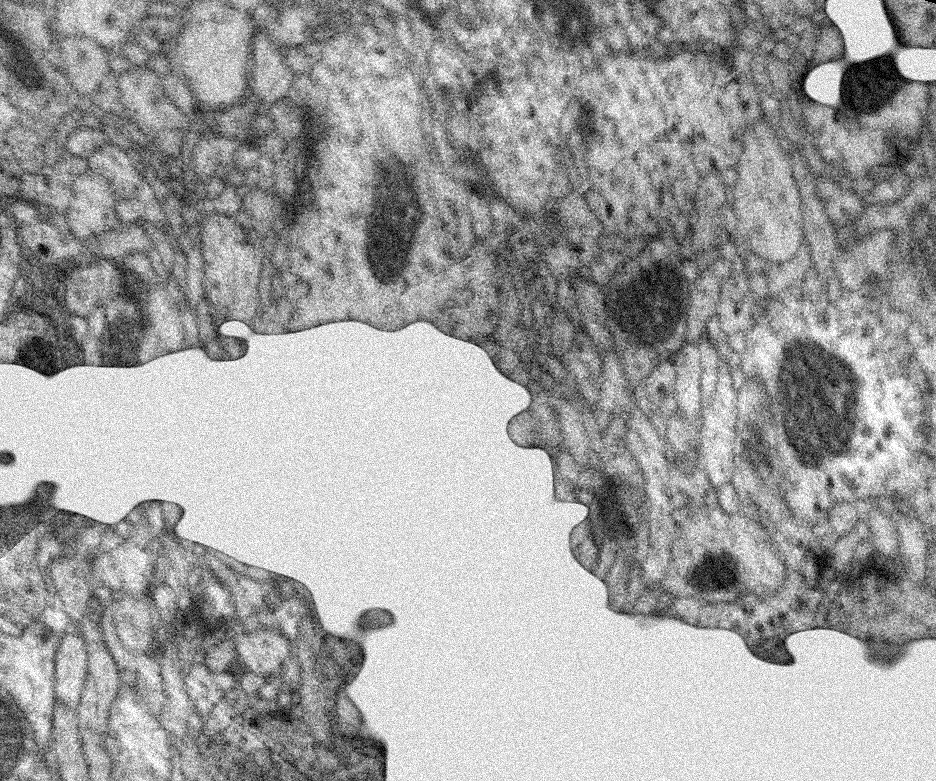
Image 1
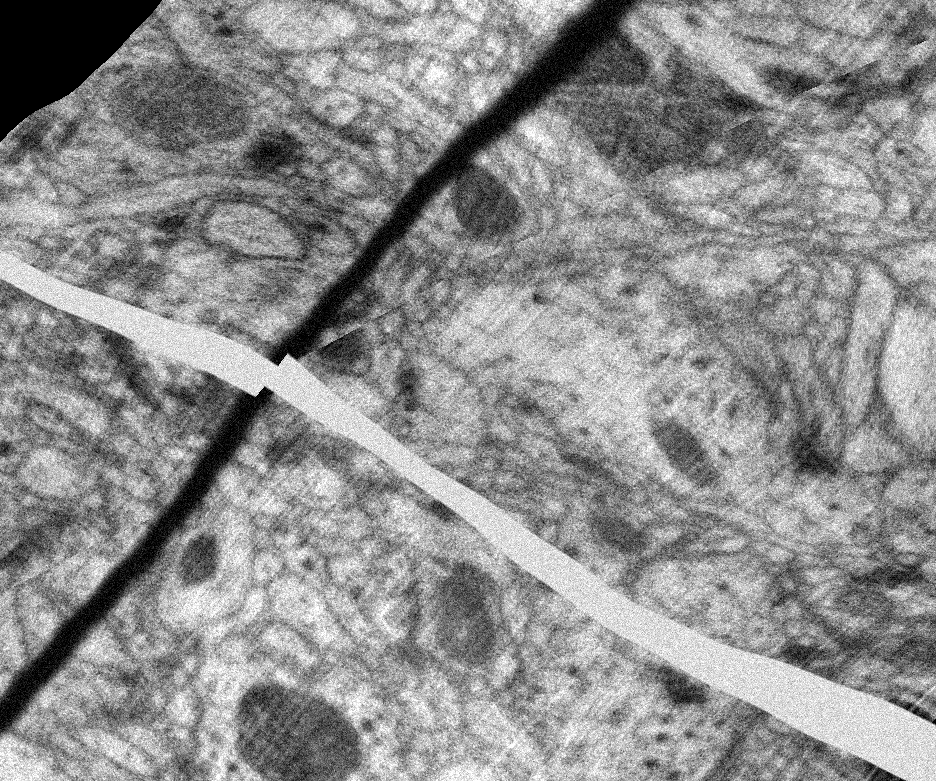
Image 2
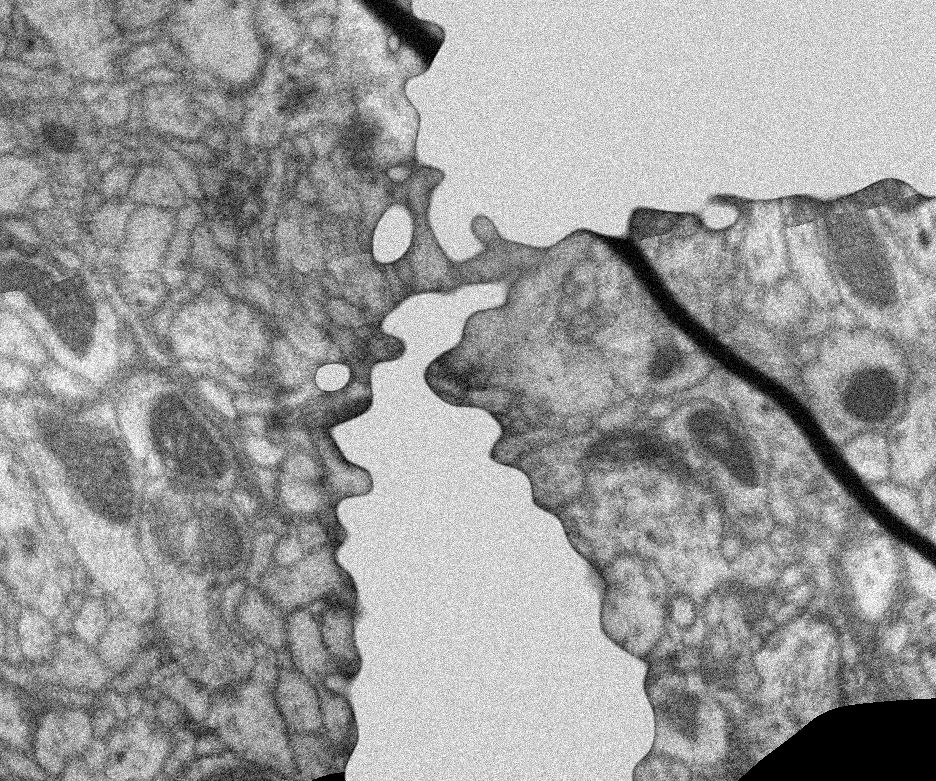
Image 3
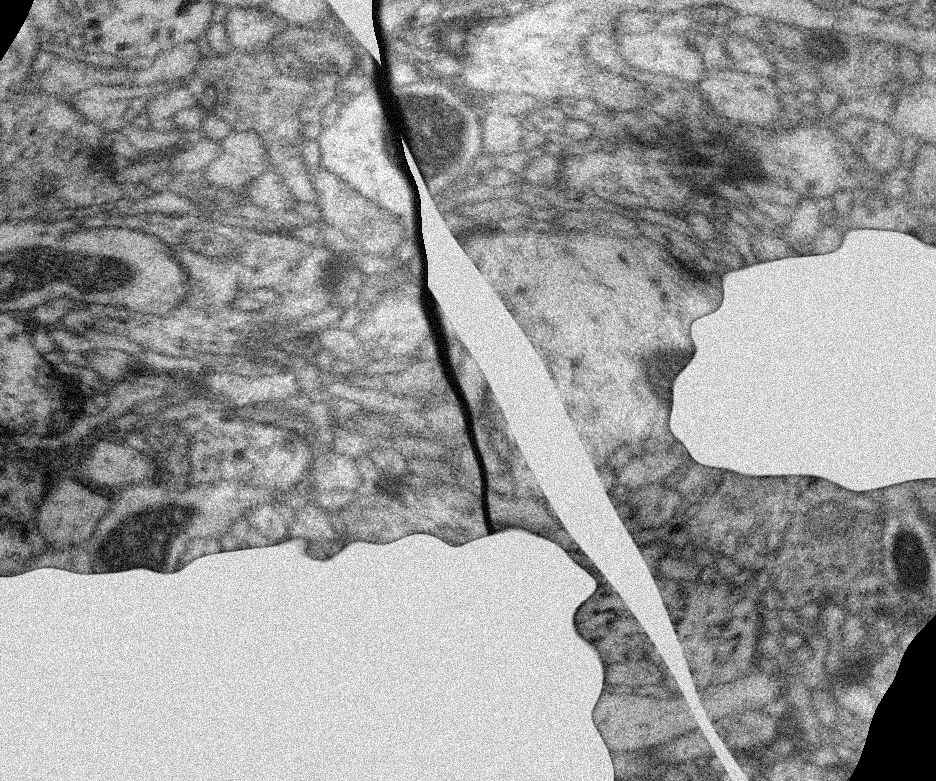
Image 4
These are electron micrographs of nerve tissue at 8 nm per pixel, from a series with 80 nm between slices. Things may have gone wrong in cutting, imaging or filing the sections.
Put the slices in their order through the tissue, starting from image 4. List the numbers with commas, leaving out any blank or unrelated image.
4, 3, 1, 2

